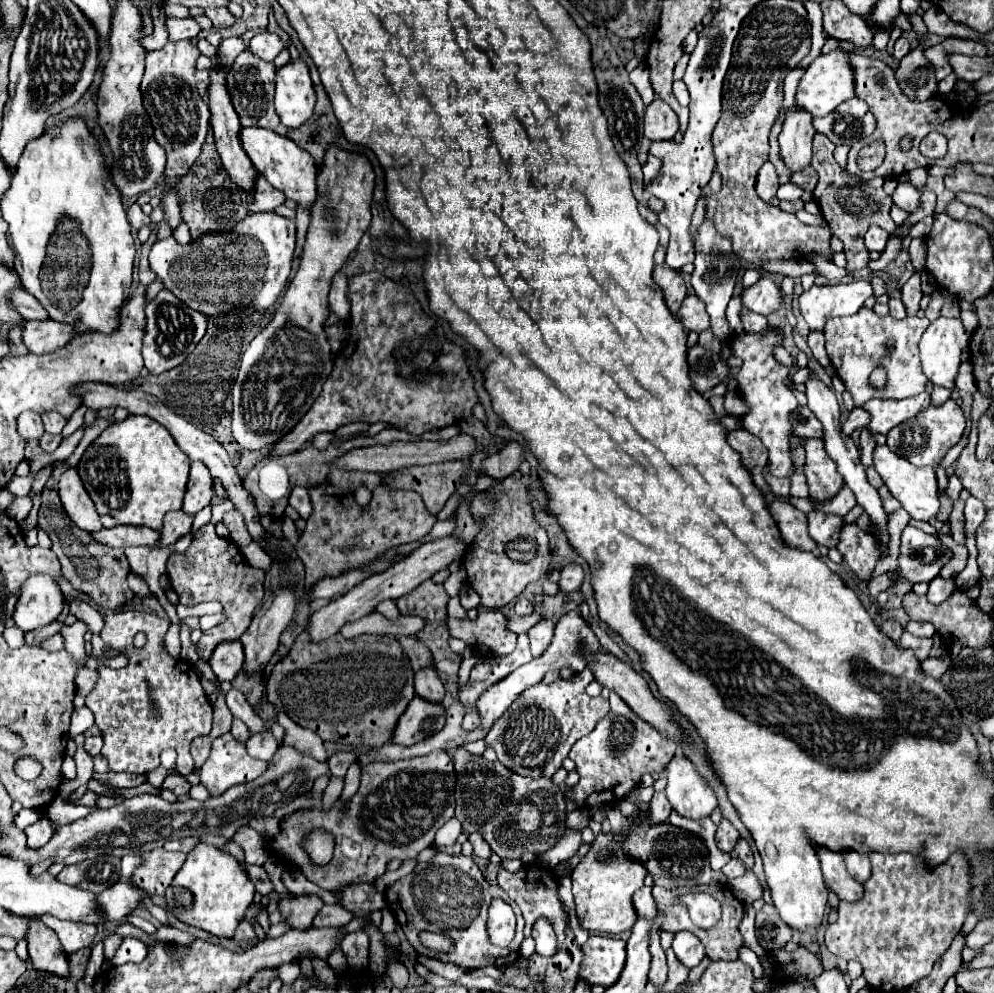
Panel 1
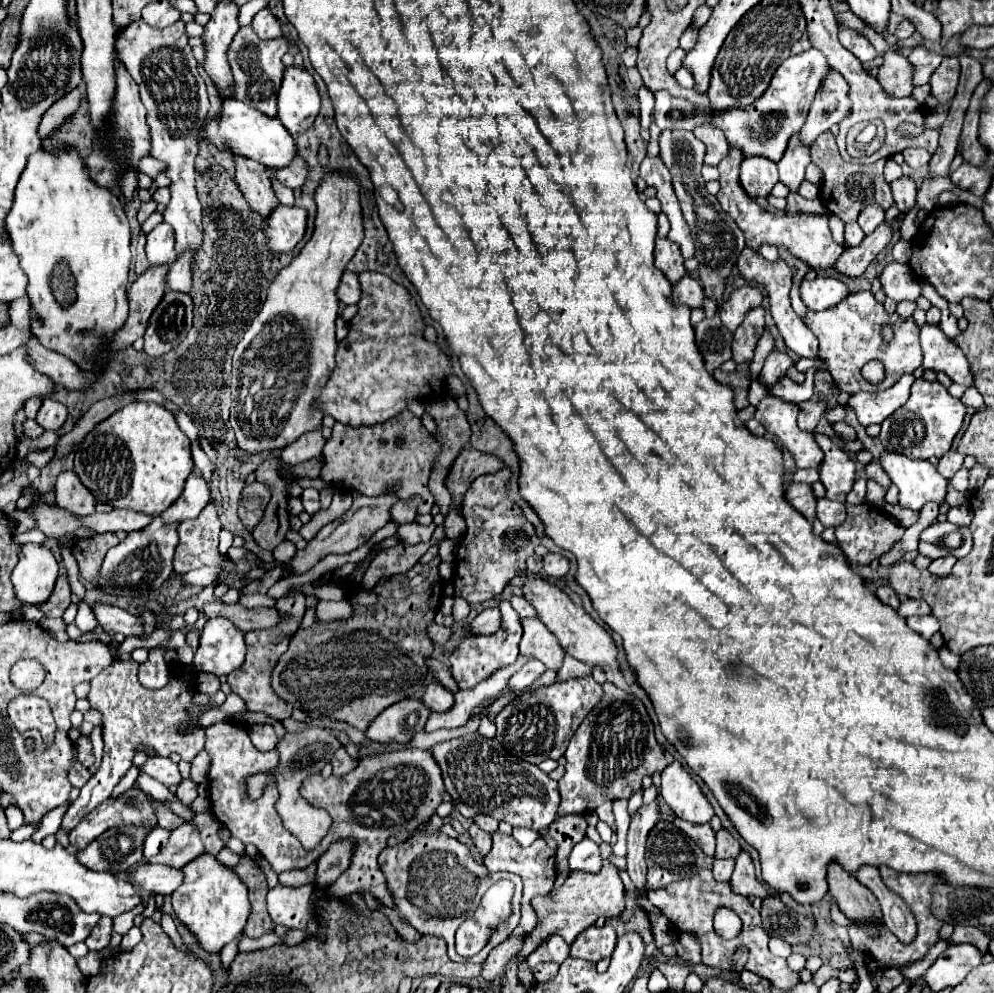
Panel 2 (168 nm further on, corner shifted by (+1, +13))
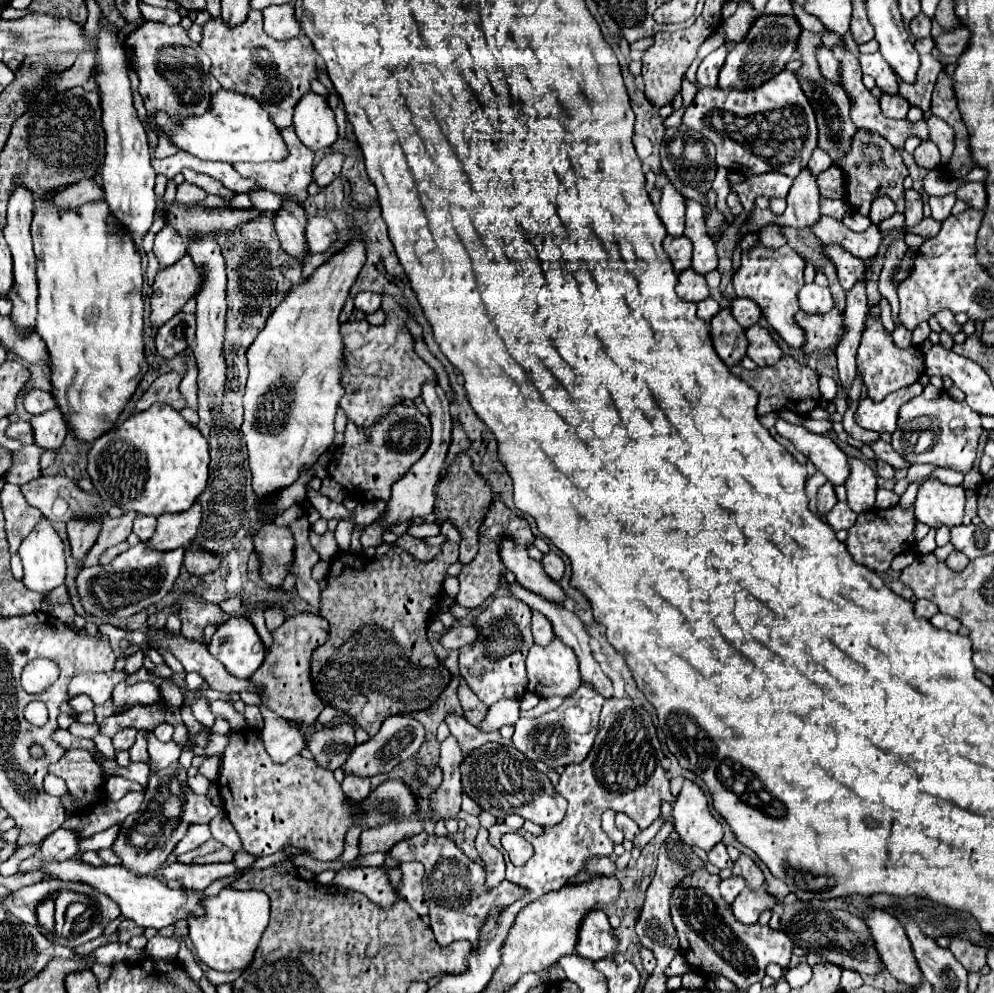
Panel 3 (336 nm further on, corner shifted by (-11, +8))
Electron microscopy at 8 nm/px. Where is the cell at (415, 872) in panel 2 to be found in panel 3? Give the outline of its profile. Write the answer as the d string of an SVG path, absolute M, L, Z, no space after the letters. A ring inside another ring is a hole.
M420 833L414 837L402 839L392 847L392 857L400 861L420 861L426 867L424 895L430 907L430 927L440 947L446 947L460 939L468 939L476 947L480 925L488 915L488 911L492 907L506 907L524 895L524 891L518 885L512 885L510 881L504 881L496 889L488 891L484 885L484 867L470 861L454 845L450 837Z

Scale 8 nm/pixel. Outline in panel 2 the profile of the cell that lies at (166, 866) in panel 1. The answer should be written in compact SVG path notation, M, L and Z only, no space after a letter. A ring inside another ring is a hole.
M184 822L182 826L178 826L170 834L166 846L154 858L150 858L148 862L180 868L180 866L188 864L190 860L194 860L200 854L204 854L204 844L198 836L198 830Z

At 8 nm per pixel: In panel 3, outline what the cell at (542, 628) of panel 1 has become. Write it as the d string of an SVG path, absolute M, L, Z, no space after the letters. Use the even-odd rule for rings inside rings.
M532 611L532 633L534 633L536 645L530 649L528 659L526 659L528 681L530 681L528 691L538 695L540 699L548 699L548 697L568 699L568 697L572 697L576 693L576 687L580 687L580 671L576 667L576 655L572 655L572 649L564 647L564 643L560 643L560 639L552 639L554 631L552 631L548 619L544 619L544 615L540 615L538 611Z

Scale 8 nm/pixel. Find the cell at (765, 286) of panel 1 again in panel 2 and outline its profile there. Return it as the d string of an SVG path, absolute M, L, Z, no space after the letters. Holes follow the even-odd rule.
M746 284L746 286L734 290L734 292L730 294L730 298L720 306L720 312L718 312L718 314L720 314L720 320L722 320L724 326L734 334L736 328L740 326L740 322L744 320L746 312L748 312L750 308L760 306L762 300L764 300L764 296L762 296L760 286Z

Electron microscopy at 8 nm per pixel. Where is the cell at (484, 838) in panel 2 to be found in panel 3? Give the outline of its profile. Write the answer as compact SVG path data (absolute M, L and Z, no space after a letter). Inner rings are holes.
M482 827L476 835L476 849L478 849L482 865L486 869L486 887L488 889L498 887L504 881L504 857L498 849L494 849L488 843L488 831Z

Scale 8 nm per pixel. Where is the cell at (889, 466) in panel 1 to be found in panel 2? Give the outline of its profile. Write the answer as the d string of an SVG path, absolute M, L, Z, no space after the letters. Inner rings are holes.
M884 450L880 464L900 488L900 506L920 510L926 502L944 502L948 480L928 460L910 460Z

